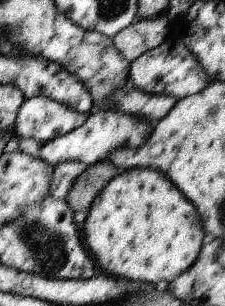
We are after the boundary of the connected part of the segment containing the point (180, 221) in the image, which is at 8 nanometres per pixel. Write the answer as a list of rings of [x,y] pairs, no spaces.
[[[134,167],[110,180],[83,223],[82,241],[102,274],[157,287],[186,272],[208,239],[196,208],[162,172],[148,168]]]

